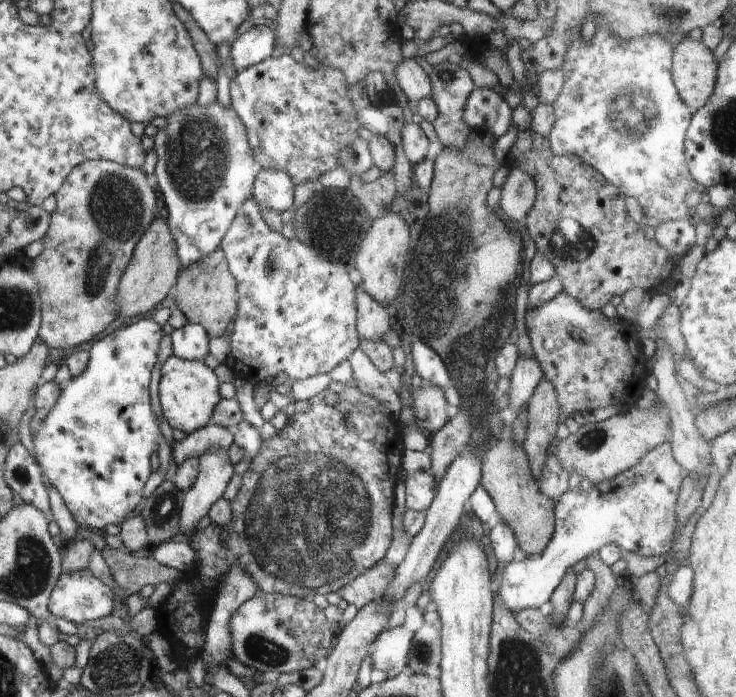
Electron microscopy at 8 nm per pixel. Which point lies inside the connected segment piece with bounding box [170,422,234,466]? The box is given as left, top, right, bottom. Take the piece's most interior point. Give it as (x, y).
(211, 435)

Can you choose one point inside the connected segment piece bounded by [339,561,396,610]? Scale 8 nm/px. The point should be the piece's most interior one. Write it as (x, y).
(371, 585)

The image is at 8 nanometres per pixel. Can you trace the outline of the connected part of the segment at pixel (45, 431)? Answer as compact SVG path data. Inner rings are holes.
M137 318L133 321L120 325L112 334L102 337L98 342L94 342L89 350L89 363L86 370L76 378L73 378L66 384L61 385L60 396L54 405L54 408L46 415L44 421L39 426L36 436L34 437L34 446L36 456L40 462L40 466L44 469L46 476L49 478L49 484L54 487L66 503L68 510L72 513L77 524L83 524L89 528L105 529L108 524L121 524L130 512L134 512L136 506L142 500L142 489L146 480L153 472L150 465L150 456L158 449L158 443L164 439L156 421L155 415L150 406L150 393L148 386L150 384L150 376L152 369L159 362L158 351L159 344L164 336L161 326L151 318Z

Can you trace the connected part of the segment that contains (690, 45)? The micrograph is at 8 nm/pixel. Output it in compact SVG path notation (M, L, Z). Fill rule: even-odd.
M684 36L674 47L673 81L680 98L692 112L710 100L715 89L718 65L713 52L702 40Z

